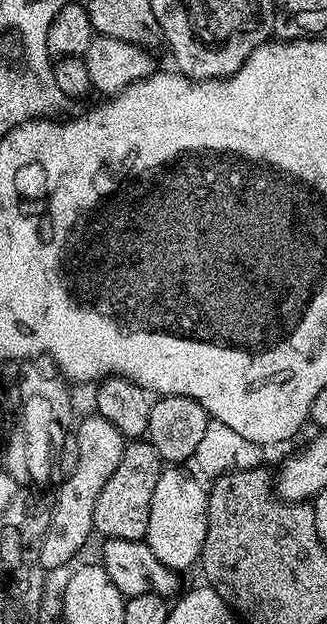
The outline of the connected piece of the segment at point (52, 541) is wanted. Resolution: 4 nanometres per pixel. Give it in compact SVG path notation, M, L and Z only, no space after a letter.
M99 415L91 416L80 426L75 426L78 467L74 467L74 471L63 478L64 482L56 493L56 502L51 502L50 512L46 517L48 523L45 537L38 541L42 545L42 551L38 555L39 564L46 571L60 569L63 565L71 566L71 561L83 551L88 536L93 536L94 533L94 503L102 492L102 487L106 487L106 479L114 475L114 467L118 467L118 462L122 459L126 438L120 434L118 427L114 427L114 423L110 423L110 419Z

